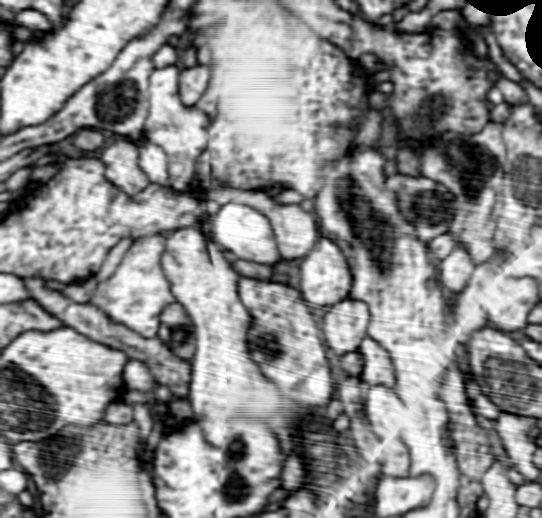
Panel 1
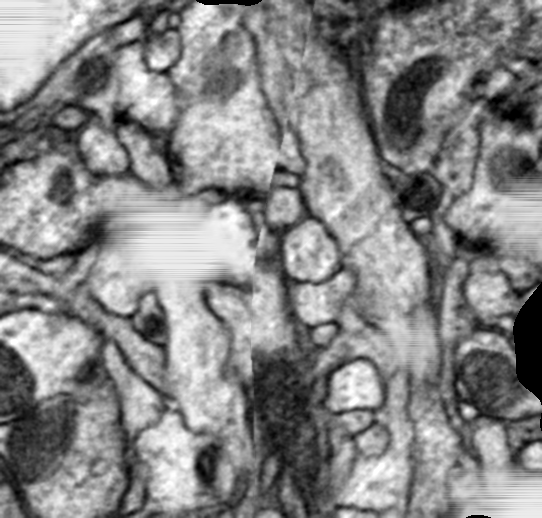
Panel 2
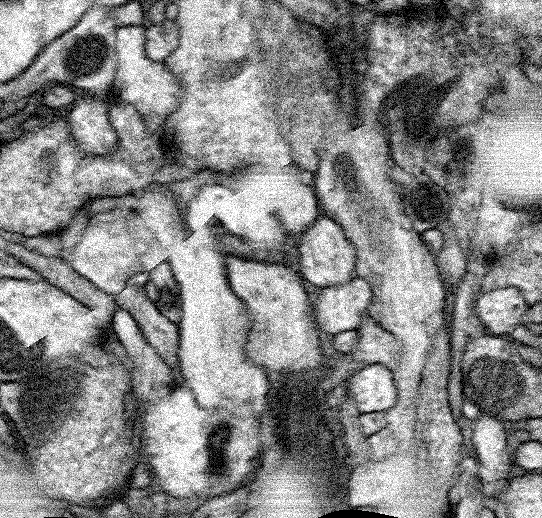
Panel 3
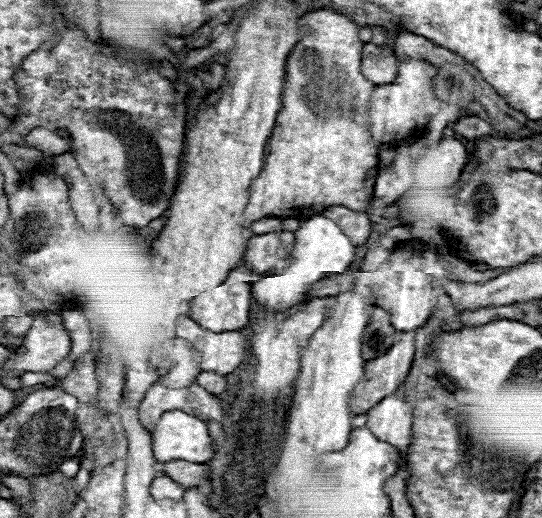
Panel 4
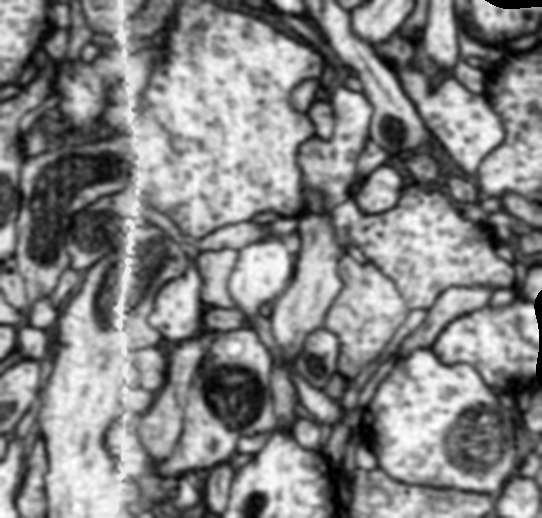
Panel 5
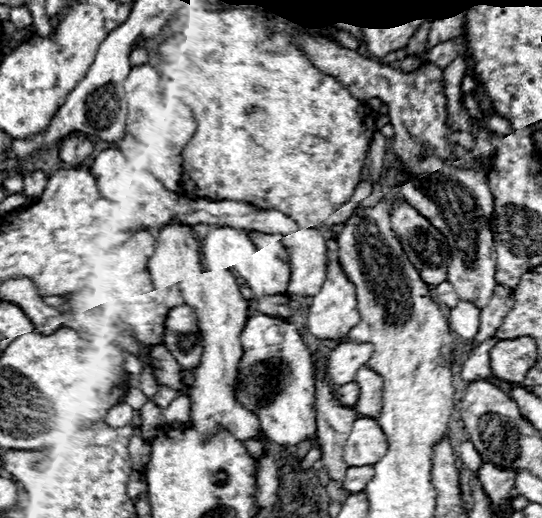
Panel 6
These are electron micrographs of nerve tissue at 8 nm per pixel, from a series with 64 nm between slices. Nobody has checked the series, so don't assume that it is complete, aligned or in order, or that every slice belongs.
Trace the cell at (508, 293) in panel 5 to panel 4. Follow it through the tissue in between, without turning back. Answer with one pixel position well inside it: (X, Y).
(529, 283)

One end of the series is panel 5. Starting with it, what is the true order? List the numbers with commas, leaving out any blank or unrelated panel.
5, 6, 1, 3, 2, 4

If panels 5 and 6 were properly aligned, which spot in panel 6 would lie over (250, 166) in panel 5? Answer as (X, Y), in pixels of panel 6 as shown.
(249, 144)

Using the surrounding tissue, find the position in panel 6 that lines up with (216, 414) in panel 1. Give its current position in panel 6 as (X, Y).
(209, 422)

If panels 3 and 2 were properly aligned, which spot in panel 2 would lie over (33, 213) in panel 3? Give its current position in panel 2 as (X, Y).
(49, 232)

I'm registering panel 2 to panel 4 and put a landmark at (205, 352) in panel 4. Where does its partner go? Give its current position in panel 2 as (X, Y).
(328, 302)

